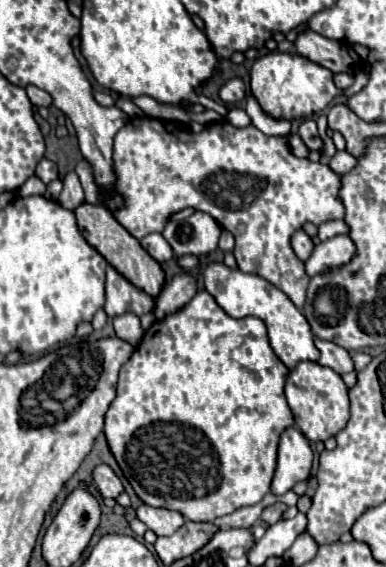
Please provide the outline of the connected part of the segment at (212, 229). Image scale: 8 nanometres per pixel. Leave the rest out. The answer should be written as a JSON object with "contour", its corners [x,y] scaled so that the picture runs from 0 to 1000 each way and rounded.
{"contour":[[[503,372],[477,390],[440,390],[425,400],[420,414],[451,439],[456,453],[472,453],[472,450],[518,453],[518,450],[560,443],[570,397],[539,376]]]}

